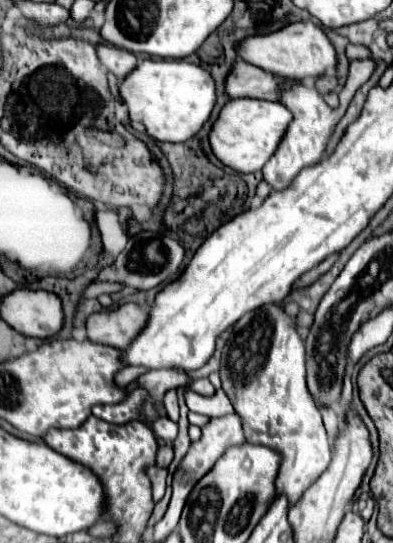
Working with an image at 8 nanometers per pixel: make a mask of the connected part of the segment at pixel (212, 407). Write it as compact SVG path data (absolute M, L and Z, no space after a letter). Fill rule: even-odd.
M219 388L215 392L215 396L211 396L211 398L205 398L193 390L185 390L185 404L191 412L197 412L197 414L203 414L209 418L225 416L225 414L233 412L233 404L223 388Z

